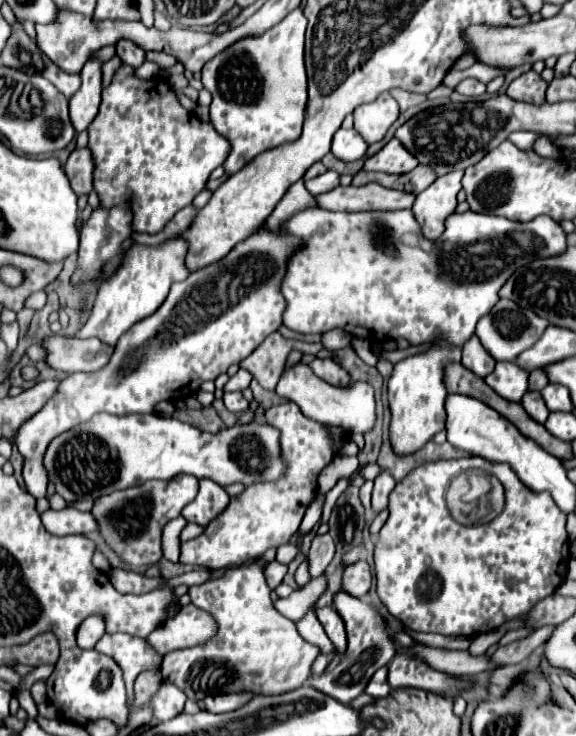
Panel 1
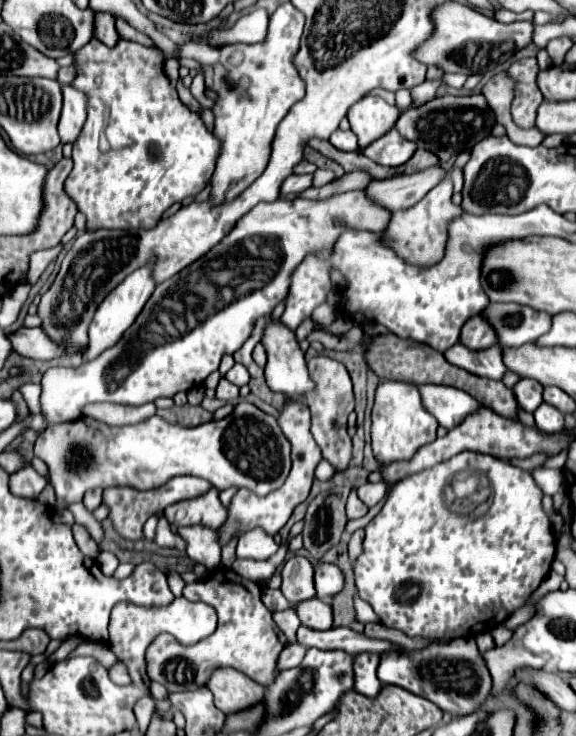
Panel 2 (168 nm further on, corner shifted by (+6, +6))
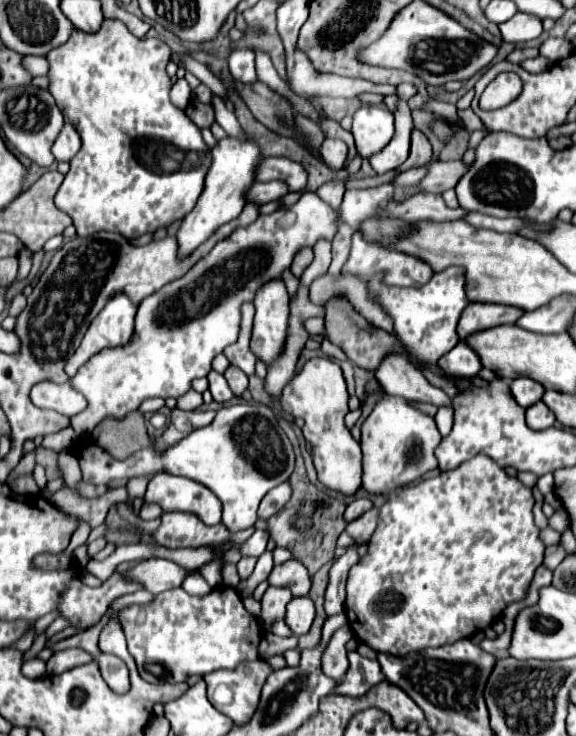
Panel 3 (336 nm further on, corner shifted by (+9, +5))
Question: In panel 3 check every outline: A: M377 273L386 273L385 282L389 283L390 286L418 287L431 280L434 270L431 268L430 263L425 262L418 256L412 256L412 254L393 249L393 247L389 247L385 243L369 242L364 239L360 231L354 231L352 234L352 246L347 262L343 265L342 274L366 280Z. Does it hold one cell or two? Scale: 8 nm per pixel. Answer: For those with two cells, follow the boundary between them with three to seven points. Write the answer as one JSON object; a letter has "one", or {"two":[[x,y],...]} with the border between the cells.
{"A":"one"}

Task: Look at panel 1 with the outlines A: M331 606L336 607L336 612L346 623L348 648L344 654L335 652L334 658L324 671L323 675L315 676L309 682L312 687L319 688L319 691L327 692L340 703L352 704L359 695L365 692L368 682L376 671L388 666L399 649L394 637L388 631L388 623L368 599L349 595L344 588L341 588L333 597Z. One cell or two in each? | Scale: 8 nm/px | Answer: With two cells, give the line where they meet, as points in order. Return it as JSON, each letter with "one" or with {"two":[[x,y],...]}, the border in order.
{"A":"one"}

